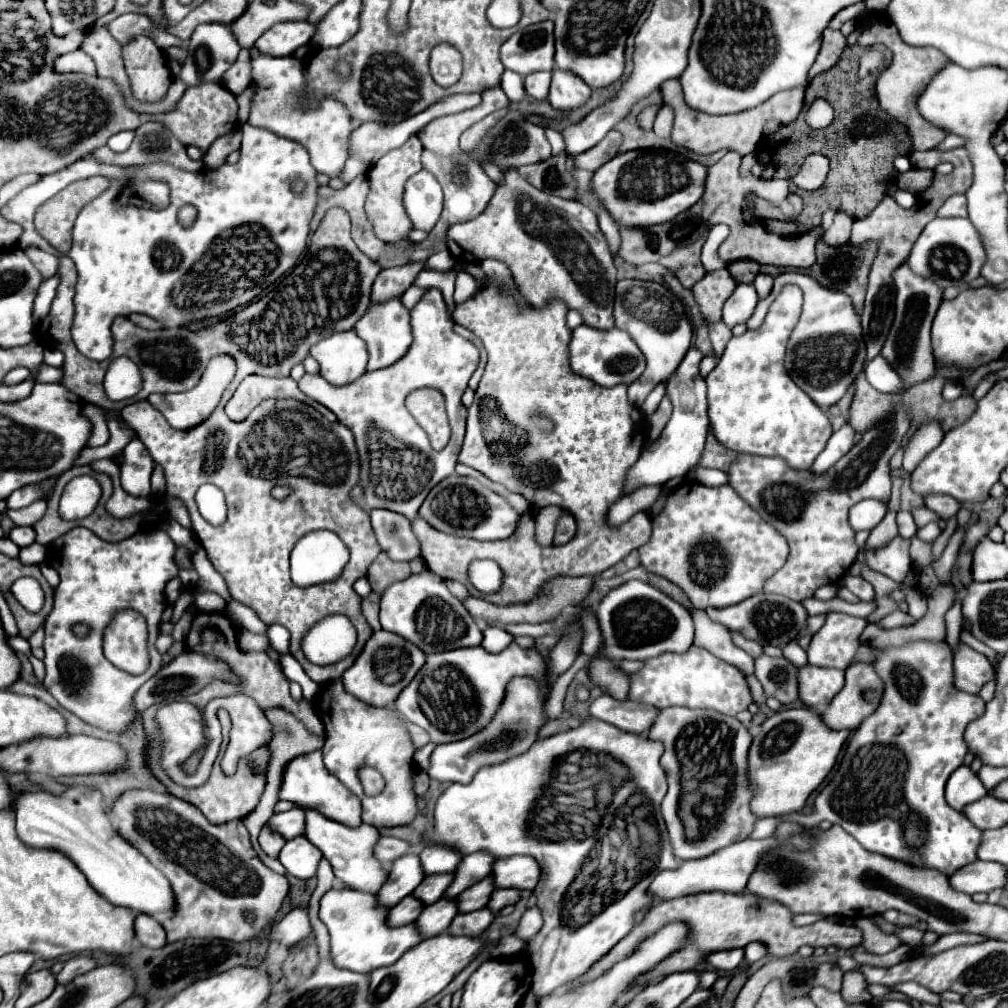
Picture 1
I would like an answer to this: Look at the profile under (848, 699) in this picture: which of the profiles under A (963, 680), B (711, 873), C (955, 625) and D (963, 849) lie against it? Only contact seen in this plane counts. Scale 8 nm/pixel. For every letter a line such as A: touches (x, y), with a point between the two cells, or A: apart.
A: apart
B: apart
C: apart
D: touches (880, 698)

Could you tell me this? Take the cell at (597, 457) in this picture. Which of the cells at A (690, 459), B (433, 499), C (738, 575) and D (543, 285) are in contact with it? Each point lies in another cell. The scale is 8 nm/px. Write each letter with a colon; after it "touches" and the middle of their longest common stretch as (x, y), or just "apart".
A: touches (629, 471)
B: touches (468, 536)
C: touches (650, 534)
D: touches (550, 302)

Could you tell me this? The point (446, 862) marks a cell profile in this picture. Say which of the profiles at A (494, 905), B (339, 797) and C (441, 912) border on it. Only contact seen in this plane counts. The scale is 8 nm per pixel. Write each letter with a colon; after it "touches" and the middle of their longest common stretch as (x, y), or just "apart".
A: apart
B: apart
C: apart

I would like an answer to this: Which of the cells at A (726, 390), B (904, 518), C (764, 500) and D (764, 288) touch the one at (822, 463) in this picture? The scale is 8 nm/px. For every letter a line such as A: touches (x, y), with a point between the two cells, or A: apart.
A: touches (823, 449)
B: apart
C: touches (834, 464)
D: apart

